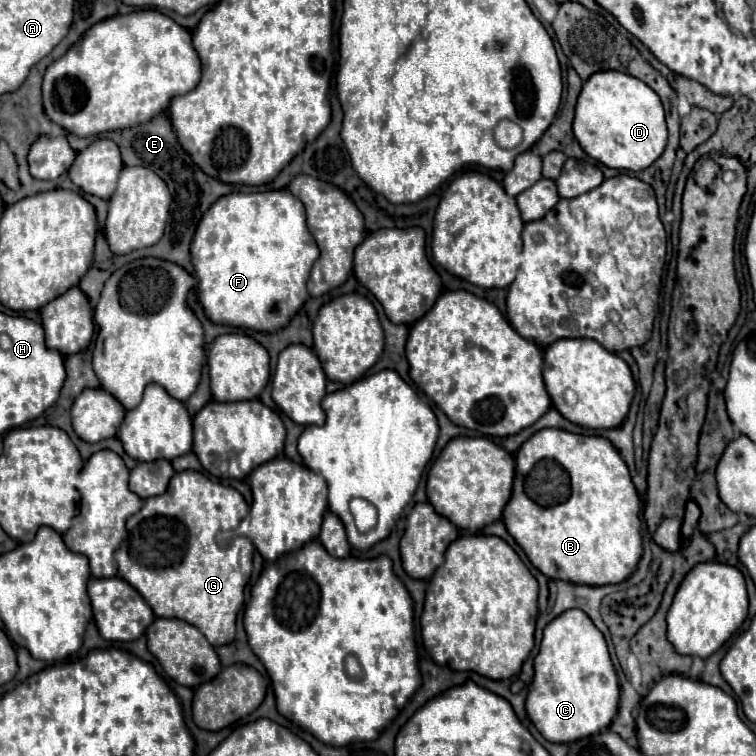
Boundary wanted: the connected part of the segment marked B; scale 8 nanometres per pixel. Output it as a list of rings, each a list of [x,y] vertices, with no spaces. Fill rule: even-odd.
[[[542,429],[534,433],[516,453],[516,475],[512,497],[504,507],[502,521],[514,541],[524,549],[532,565],[550,579],[576,585],[616,585],[626,581],[640,557],[640,499],[630,479],[624,459],[604,437],[576,435],[562,429]]]

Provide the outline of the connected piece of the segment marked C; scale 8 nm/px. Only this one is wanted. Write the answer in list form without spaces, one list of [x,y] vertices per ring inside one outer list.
[[[568,609],[546,625],[534,669],[526,711],[546,741],[570,743],[608,729],[618,711],[618,677],[604,635],[580,609]]]

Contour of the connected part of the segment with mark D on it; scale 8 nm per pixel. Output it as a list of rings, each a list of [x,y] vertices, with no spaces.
[[[594,73],[576,103],[574,137],[584,153],[610,169],[642,171],[664,151],[668,131],[660,97],[642,81],[626,73]]]

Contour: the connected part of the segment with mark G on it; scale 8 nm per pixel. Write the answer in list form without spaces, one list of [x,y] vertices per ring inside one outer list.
[[[198,471],[176,473],[168,483],[164,495],[150,497],[148,501],[144,501],[142,509],[128,519],[126,539],[114,553],[118,577],[128,581],[144,597],[144,601],[148,601],[156,617],[188,621],[204,633],[210,645],[226,645],[234,639],[236,633],[236,615],[244,603],[244,587],[252,573],[254,545],[246,537],[240,537],[234,541],[232,547],[218,549],[214,535],[220,531],[236,529],[246,517],[246,513],[248,505],[236,489],[214,483]]]

